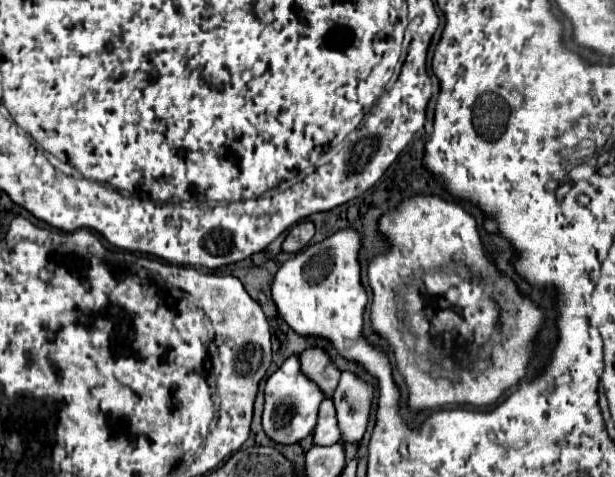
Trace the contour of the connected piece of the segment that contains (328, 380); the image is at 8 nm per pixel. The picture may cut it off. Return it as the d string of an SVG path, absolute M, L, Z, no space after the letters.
M309 348L301 354L299 360L301 360L301 372L321 388L325 398L331 398L339 382L339 370L329 360L325 350Z

